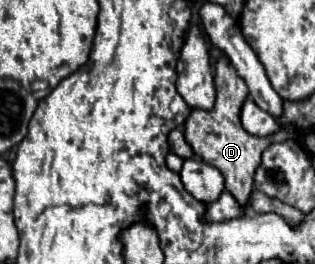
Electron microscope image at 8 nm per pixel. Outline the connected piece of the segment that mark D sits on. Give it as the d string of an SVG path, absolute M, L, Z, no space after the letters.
M225 54L217 60L217 66L215 66L215 90L217 90L217 100L211 110L199 110L199 108L191 110L191 114L185 122L185 136L187 136L187 142L191 144L195 156L199 156L207 164L215 166L223 174L225 188L235 196L235 200L239 204L247 204L251 190L253 190L253 174L255 174L257 166L261 164L263 150L271 142L295 138L295 132L289 128L283 128L269 138L257 138L257 136L251 136L245 132L245 128L241 126L241 108L249 94L249 88L247 88L245 80L237 76L235 68L231 66L231 62Z

